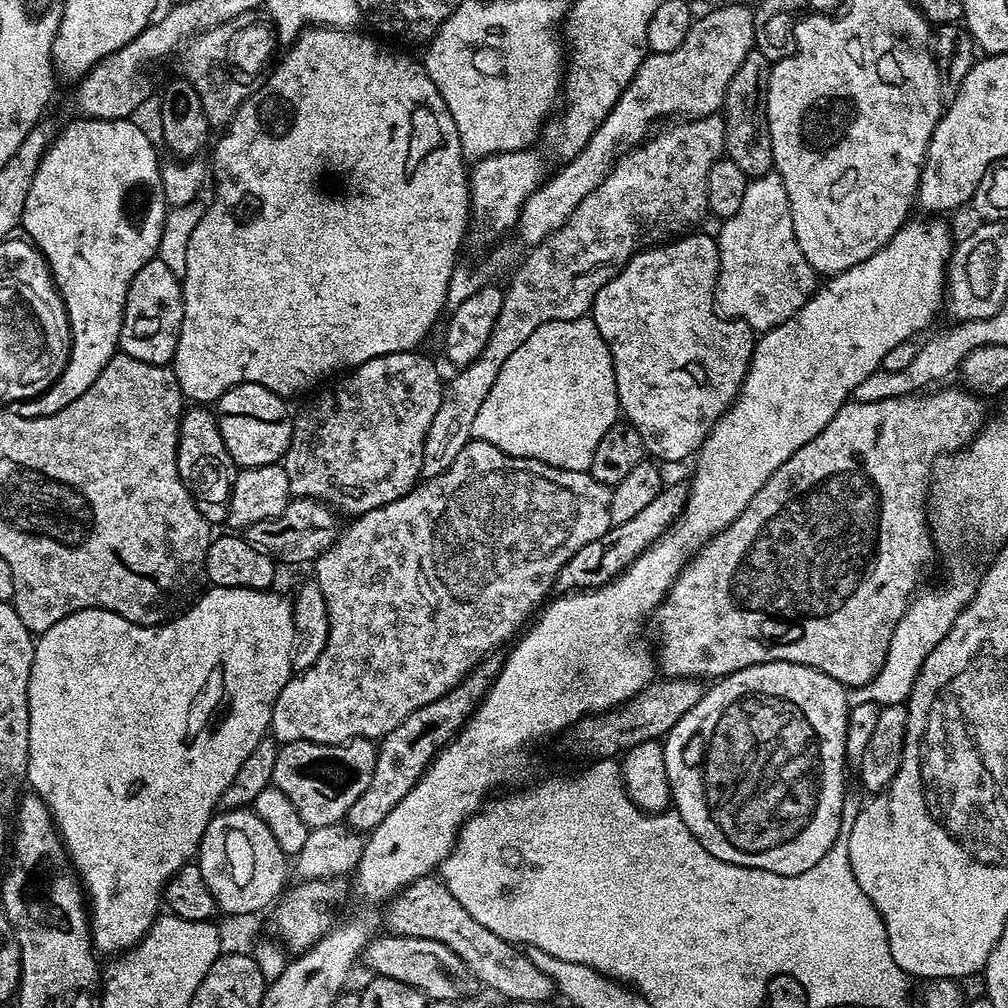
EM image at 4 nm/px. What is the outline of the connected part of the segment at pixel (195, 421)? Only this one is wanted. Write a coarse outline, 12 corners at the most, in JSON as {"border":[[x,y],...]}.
{"border":[[185,407],[178,474],[213,526],[238,469],[211,407]]}

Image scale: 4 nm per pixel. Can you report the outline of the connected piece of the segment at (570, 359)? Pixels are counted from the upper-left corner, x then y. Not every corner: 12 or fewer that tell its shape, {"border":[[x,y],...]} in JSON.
{"border":[[591,315],[502,362],[475,439],[587,472],[618,423]]}

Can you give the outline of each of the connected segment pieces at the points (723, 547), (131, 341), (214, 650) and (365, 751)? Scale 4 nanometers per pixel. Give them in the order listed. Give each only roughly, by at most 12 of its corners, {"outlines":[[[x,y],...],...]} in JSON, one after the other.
{"outlines":[[[963,386],[852,400],[685,564],[665,677],[860,688]],[[159,259],[134,274],[119,351],[171,365],[184,285]],[[292,600],[78,610],[31,791],[139,944],[291,680]],[[280,744],[272,788],[309,830],[341,823],[377,745]]]}

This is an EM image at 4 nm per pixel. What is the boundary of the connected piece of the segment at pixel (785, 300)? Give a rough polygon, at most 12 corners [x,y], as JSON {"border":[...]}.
{"border":[[775,170],[718,237],[715,307],[763,334],[812,297]]}

